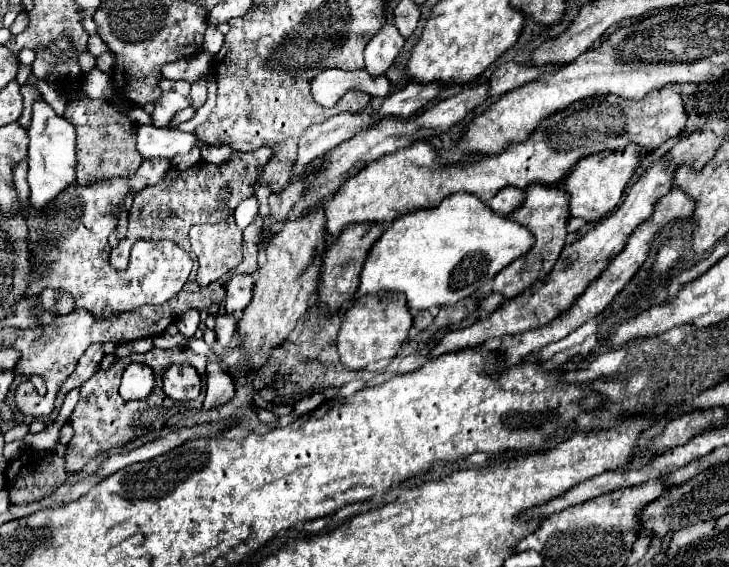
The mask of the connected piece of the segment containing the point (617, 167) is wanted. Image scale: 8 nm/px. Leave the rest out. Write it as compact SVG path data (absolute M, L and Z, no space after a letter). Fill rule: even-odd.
M628 145L624 151L602 151L598 155L590 155L582 161L578 161L578 165L574 165L574 169L570 169L570 173L566 175L562 187L568 195L568 203L570 203L570 215L572 217L580 217L588 223L596 223L602 221L604 217L608 217L620 203L620 197L624 193L624 187L628 185L636 165L638 165L638 145Z

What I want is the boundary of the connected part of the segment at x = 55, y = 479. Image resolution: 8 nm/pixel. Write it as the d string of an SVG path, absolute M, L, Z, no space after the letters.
M26 449L18 459L6 467L6 491L10 505L28 505L44 495L50 495L54 487L66 481L64 459L52 451Z

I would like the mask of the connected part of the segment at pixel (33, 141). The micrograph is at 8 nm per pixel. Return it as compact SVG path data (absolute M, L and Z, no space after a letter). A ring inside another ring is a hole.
M38 101L32 109L32 125L28 129L30 135L30 147L28 147L28 183L30 183L30 203L36 211L46 207L58 193L62 193L66 187L76 183L76 151L74 151L74 127L60 115L54 113L54 109L46 101Z

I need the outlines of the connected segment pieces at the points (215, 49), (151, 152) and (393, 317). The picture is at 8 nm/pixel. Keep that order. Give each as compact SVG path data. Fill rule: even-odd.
M208 25L204 35L202 50L217 54L224 43L224 35L221 34L214 25Z
M152 125L136 127L136 151L142 157L160 157L172 159L178 153L188 153L194 143L198 145L198 137L194 133L182 133L172 127L156 129Z
M360 297L352 303L352 307L344 313L342 327L338 333L338 355L340 363L352 371L366 369L366 365L392 359L400 351L402 343L408 337L408 331L412 327L412 315L406 309L406 301L402 297L394 297L394 301L388 297Z

